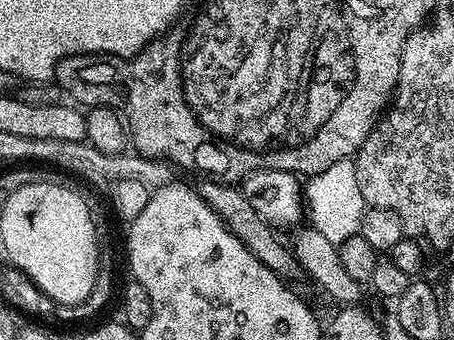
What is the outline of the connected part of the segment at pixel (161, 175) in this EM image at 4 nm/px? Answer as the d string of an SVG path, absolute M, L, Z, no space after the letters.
M33 139L33 160L46 162L48 165L69 172L84 181L89 180L87 182L91 184L103 181L114 184L130 178L133 182L142 182L147 189L155 191L167 184L174 183L175 180L174 169L167 161L151 160L133 152L111 156L94 150L86 141L65 142L63 139Z

